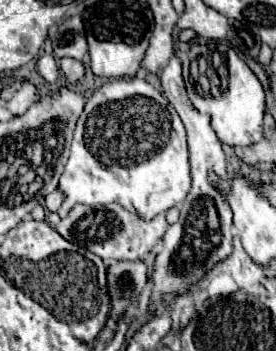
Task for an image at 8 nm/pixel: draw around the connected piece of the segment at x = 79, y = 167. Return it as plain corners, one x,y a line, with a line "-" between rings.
112,80
94,90
84,106
84,112
76,124
70,158
60,176
58,188
66,194
58,214
64,218
76,204
122,204
134,210
140,218
152,220
154,216
180,204
190,192
190,164
186,132
180,116
168,104
168,100
146,80

